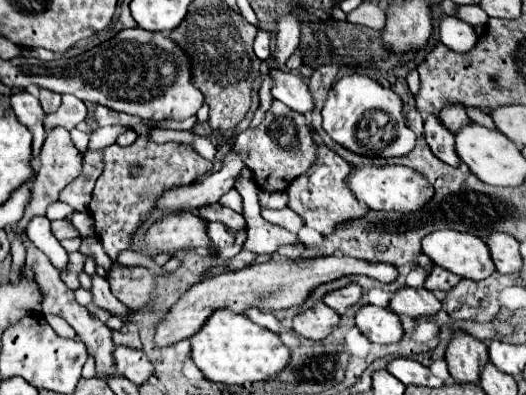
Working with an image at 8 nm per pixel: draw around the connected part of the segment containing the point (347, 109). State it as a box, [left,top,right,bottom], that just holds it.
[321,75,417,157]

